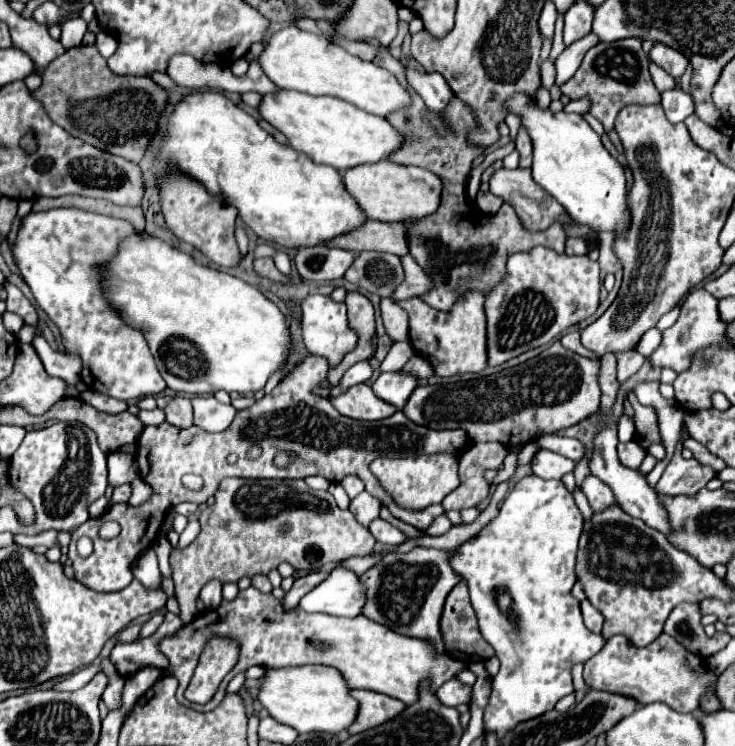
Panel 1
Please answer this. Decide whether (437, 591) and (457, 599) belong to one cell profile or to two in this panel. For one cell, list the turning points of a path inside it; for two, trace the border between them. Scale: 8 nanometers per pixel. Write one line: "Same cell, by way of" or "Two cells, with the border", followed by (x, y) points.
Two cells, with the border (447, 653), (441, 633), (440, 620), (448, 594), (454, 589), (454, 586), (460, 583), (461, 579)

